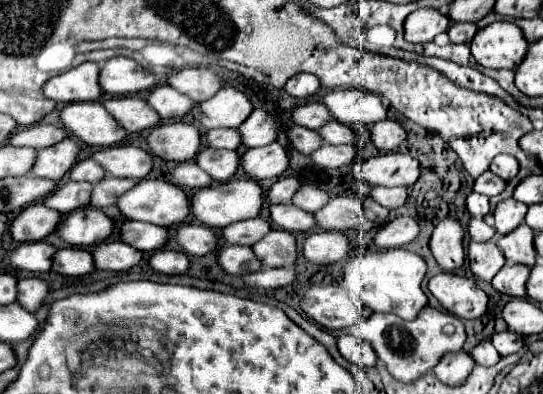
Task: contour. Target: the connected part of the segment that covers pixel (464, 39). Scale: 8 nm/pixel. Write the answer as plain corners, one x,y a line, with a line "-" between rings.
450,24
450,28
448,28
446,34
456,44
468,44
474,38
476,30
478,30
476,24

